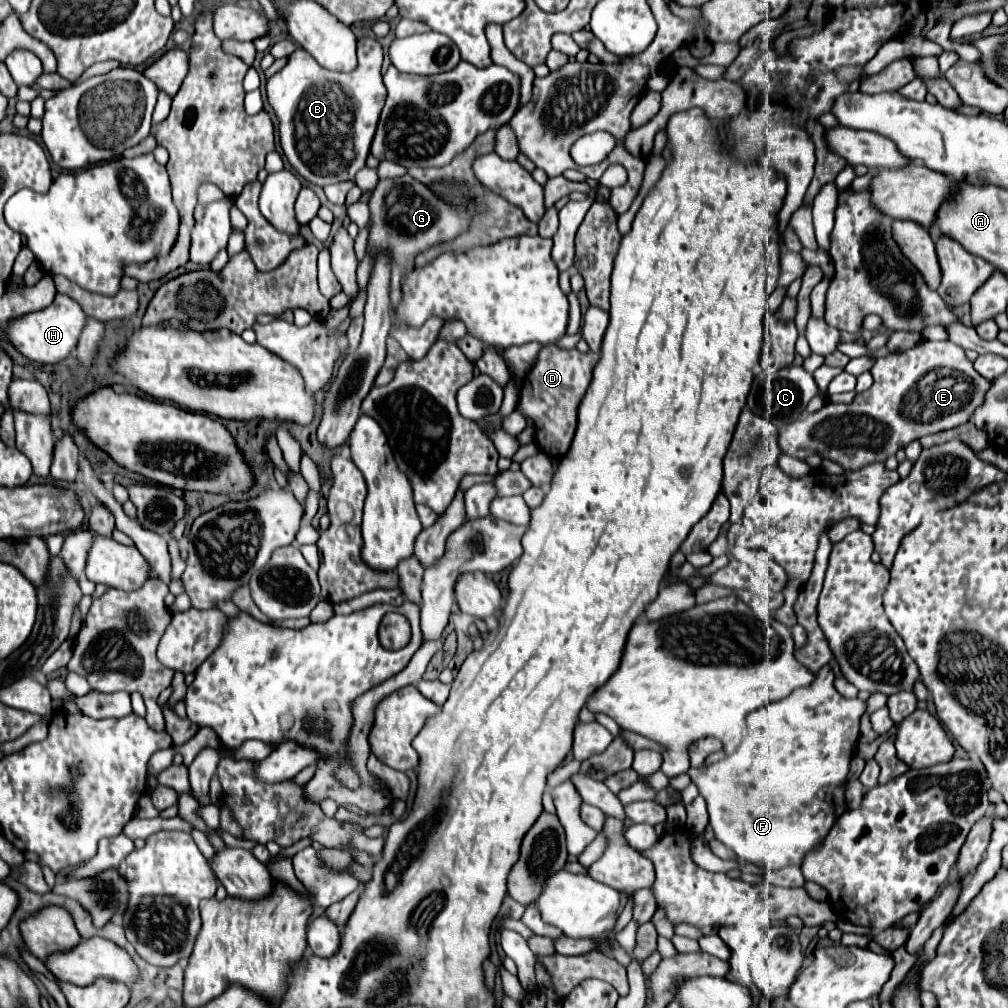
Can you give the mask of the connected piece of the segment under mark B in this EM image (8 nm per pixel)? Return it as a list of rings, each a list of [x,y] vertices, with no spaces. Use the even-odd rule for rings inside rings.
[[[372,37],[358,39],[358,65],[350,73],[336,73],[320,67],[304,49],[296,49],[282,71],[268,79],[268,103],[272,105],[280,121],[280,145],[290,161],[292,169],[314,185],[332,185],[340,181],[354,179],[354,175],[366,165],[370,153],[370,143],[378,125],[380,111],[386,99],[386,87],[382,83],[382,57],[384,51],[380,43]]]

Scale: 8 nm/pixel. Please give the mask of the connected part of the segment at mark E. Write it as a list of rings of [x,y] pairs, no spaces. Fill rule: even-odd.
[[[922,339],[922,341],[916,343],[912,349],[906,349],[906,351],[900,351],[900,353],[888,353],[888,355],[884,355],[884,357],[878,357],[876,363],[874,363],[874,367],[872,367],[870,371],[872,371],[872,375],[874,375],[872,387],[866,389],[866,391],[862,391],[862,393],[856,393],[856,397],[854,397],[852,403],[842,405],[842,403],[830,403],[830,401],[828,401],[820,411],[816,411],[816,413],[804,413],[800,419],[796,419],[794,423],[790,423],[790,425],[786,425],[784,429],[780,429],[780,449],[782,449],[782,453],[786,453],[786,455],[790,455],[790,457],[796,457],[796,459],[802,459],[802,461],[804,461],[806,457],[810,457],[810,455],[816,453],[816,455],[820,455],[822,459],[830,459],[830,461],[838,463],[844,471],[858,471],[858,469],[862,469],[864,465],[876,463],[876,461],[884,463],[888,457],[896,455],[898,449],[904,449],[908,443],[912,443],[912,441],[916,441],[916,439],[920,439],[920,437],[924,437],[924,435],[940,433],[940,431],[946,431],[946,429],[952,429],[952,427],[958,427],[958,425],[968,423],[968,421],[972,419],[976,407],[980,407],[980,403],[984,403],[984,395],[986,395],[988,387],[992,385],[988,379],[984,379],[984,377],[974,369],[974,365],[972,365],[972,361],[966,357],[964,349],[958,347],[958,345],[954,345],[952,341],[928,341],[928,339]]]

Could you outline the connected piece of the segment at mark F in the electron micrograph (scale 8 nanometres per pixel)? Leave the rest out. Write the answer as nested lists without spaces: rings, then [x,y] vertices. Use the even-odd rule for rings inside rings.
[[[828,665],[818,673],[812,685],[796,689],[786,699],[752,711],[748,715],[748,735],[736,753],[720,759],[708,769],[688,771],[708,803],[710,825],[716,839],[730,847],[738,859],[766,869],[800,865],[804,855],[826,837],[846,811],[846,775],[850,759],[856,753],[858,725],[864,713],[866,701],[858,697],[846,699],[834,689],[834,673]]]

